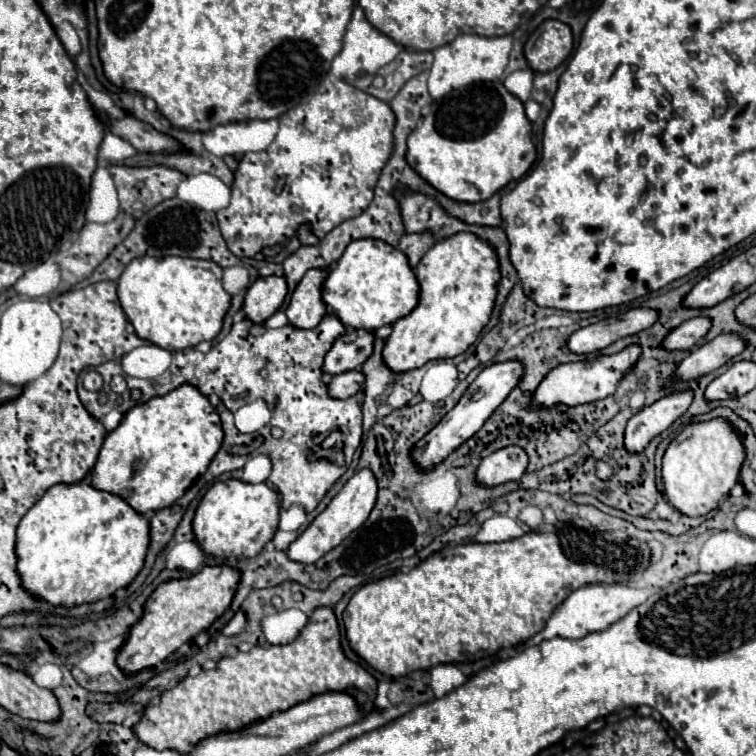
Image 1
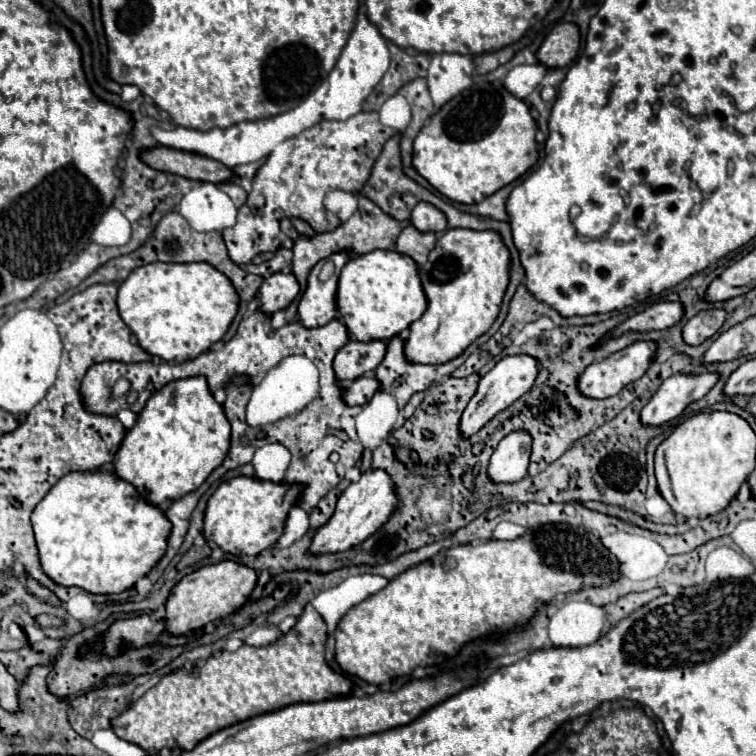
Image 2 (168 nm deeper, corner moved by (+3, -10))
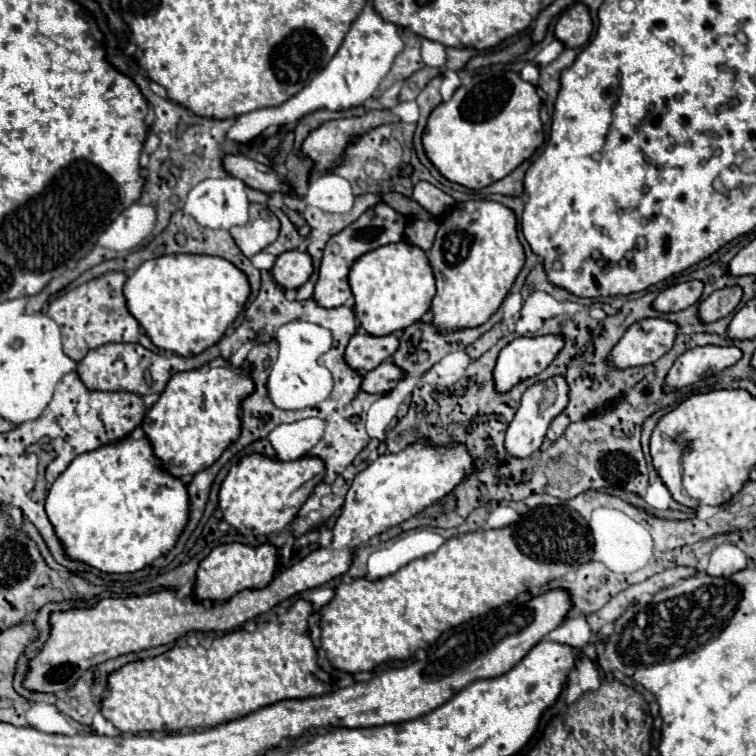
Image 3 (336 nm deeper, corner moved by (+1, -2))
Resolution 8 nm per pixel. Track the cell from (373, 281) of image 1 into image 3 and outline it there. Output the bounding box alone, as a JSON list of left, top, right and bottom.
[349,240,435,336]

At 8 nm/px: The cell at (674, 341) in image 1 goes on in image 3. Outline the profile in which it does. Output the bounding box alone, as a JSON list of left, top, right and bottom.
[699,286,743,322]

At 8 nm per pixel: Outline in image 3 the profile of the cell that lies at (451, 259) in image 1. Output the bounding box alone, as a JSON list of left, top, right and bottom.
[429,200,525,332]

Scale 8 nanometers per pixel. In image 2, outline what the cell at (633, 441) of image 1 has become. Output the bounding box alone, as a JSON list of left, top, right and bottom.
[641,374,717,426]

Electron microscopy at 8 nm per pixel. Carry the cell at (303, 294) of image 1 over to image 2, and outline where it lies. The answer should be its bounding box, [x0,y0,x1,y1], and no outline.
[297,254,351,328]

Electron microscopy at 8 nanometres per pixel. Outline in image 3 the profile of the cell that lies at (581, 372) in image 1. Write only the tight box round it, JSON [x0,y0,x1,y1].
[609,318,679,368]

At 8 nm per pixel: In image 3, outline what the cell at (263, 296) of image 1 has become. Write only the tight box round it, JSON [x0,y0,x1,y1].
[271,250,313,288]

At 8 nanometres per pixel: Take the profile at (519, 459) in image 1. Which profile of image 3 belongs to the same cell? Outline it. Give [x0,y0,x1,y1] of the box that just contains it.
[505,376,569,458]

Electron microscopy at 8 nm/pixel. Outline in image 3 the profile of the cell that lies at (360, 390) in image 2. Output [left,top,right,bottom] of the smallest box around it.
[361,360,405,394]

